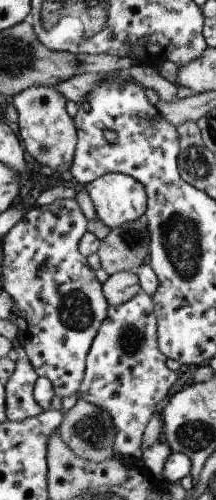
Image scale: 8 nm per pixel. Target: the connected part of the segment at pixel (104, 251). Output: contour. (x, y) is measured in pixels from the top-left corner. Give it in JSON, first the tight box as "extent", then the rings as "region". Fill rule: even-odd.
{"extent":[98,219,149,275],"region":[[[143,219],[110,228],[98,246],[100,268],[106,275],[137,269],[146,262],[148,239],[149,233]]]}

